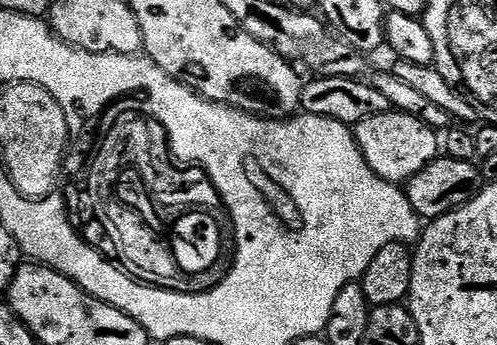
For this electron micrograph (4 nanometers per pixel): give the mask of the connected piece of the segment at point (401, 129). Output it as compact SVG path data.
M392 111L373 115L354 126L353 132L365 163L369 163L372 171L386 181L407 182L441 153L440 134L408 113Z

